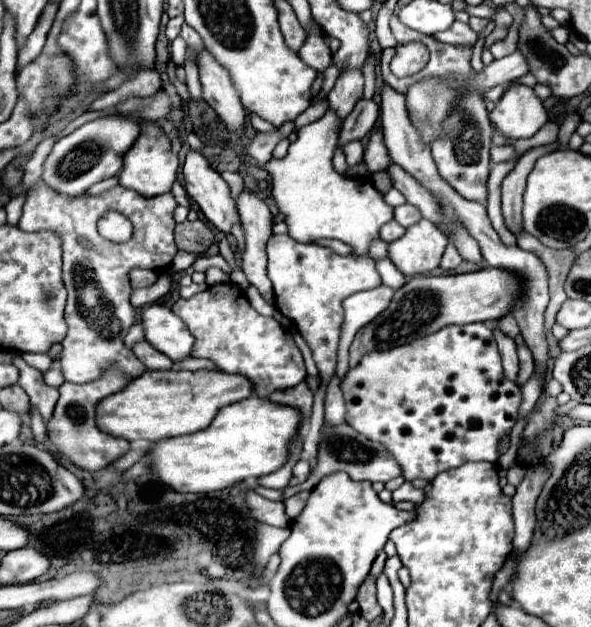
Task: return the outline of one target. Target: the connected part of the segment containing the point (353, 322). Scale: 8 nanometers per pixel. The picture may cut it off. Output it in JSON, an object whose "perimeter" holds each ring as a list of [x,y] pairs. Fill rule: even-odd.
{"perimeter":[[[378,286],[368,292],[356,292],[342,302],[344,324],[342,324],[340,346],[338,346],[338,366],[336,366],[338,378],[344,378],[344,374],[348,372],[348,348],[352,344],[354,334],[362,326],[372,322],[378,314],[382,314],[388,308],[392,296],[394,296],[394,290],[388,290],[386,286]]]}

